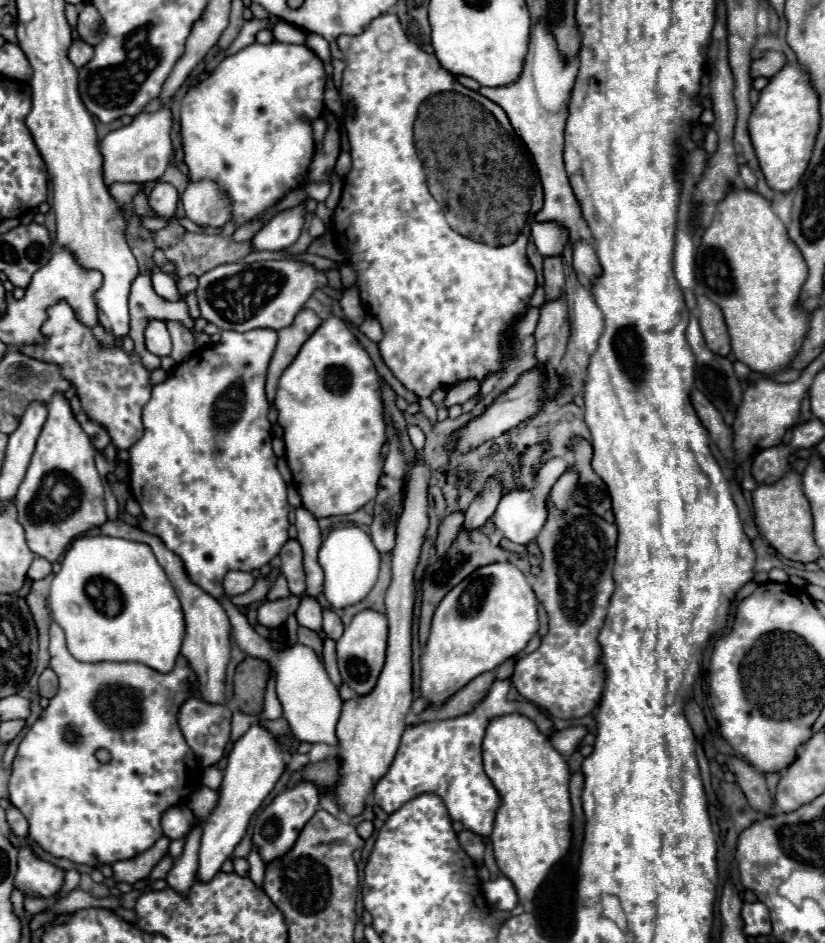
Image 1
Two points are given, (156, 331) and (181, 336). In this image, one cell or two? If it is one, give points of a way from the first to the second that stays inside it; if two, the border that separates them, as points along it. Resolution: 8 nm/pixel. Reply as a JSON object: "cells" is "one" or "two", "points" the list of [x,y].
{"cells":"two","points":[[165,321],[168,332],[170,333],[172,339],[172,353],[170,354],[170,356]]}

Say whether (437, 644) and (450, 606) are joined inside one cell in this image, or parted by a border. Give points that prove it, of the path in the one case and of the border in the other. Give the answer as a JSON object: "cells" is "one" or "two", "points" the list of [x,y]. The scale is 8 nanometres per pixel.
{"cells":"one","points":[[438,624]]}

